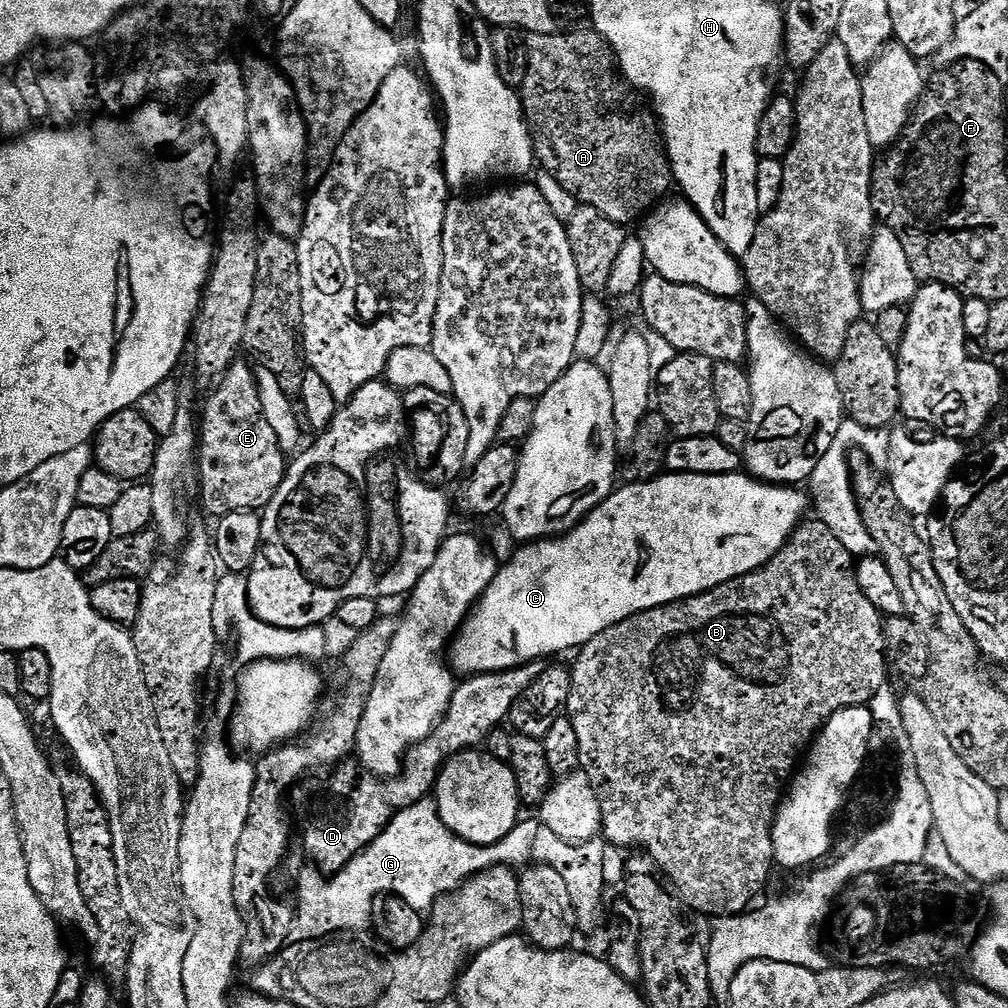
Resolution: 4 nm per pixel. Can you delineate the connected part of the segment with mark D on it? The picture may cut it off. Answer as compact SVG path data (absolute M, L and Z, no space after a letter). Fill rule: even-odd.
M540 662L523 664L517 668L511 668L505 672L482 672L479 676L467 677L457 687L452 695L452 701L447 714L440 719L439 726L431 732L426 739L418 742L404 757L404 766L398 776L391 777L387 782L383 779L370 776L363 771L356 762L341 762L327 773L325 780L315 784L312 778L297 783L290 793L290 804L296 807L296 812L301 816L300 828L304 831L304 852L312 856L311 863L319 868L321 873L335 874L341 868L348 865L357 854L374 838L378 838L380 829L384 828L404 808L414 806L420 800L429 799L436 787L436 779L440 776L440 770L451 756L457 756L460 752L475 749L496 727L502 725L508 719L508 712L514 706L514 702L544 673L545 665Z

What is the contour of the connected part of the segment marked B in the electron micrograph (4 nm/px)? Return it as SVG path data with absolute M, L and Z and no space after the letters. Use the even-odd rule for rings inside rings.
M808 518L785 542L780 553L763 568L697 596L634 614L602 630L602 634L590 638L590 642L583 644L575 653L576 665L570 668L572 693L566 712L574 732L578 734L580 768L590 778L598 794L603 839L620 848L639 850L654 858L657 866L672 879L681 896L703 916L723 918L743 913L752 904L751 900L763 890L768 875L774 869L772 823L776 820L786 785L793 779L806 749L833 714L843 708L867 705L886 682L887 676L884 675L890 672L890 668L886 663L884 620L870 598L862 594L856 565L853 555L838 542L832 530L820 519Z

